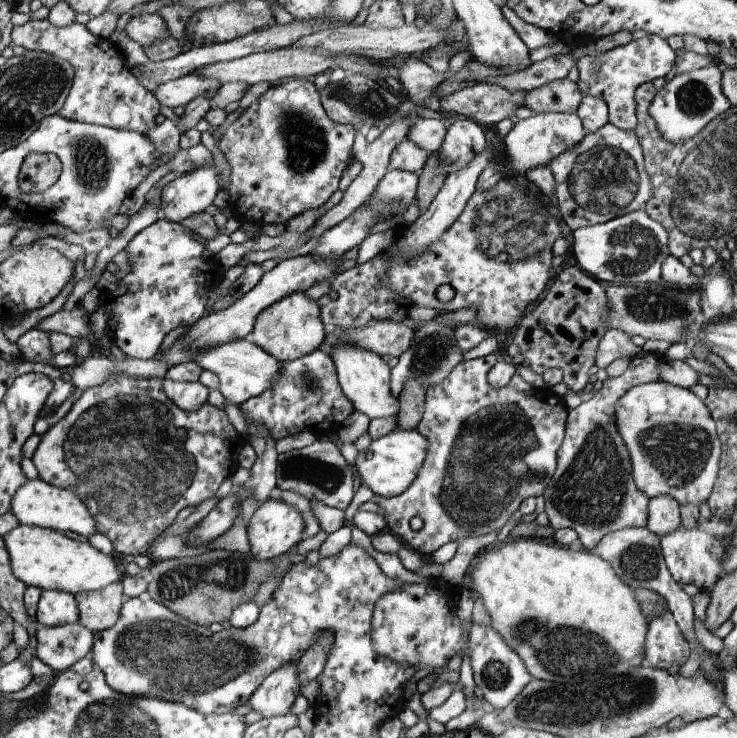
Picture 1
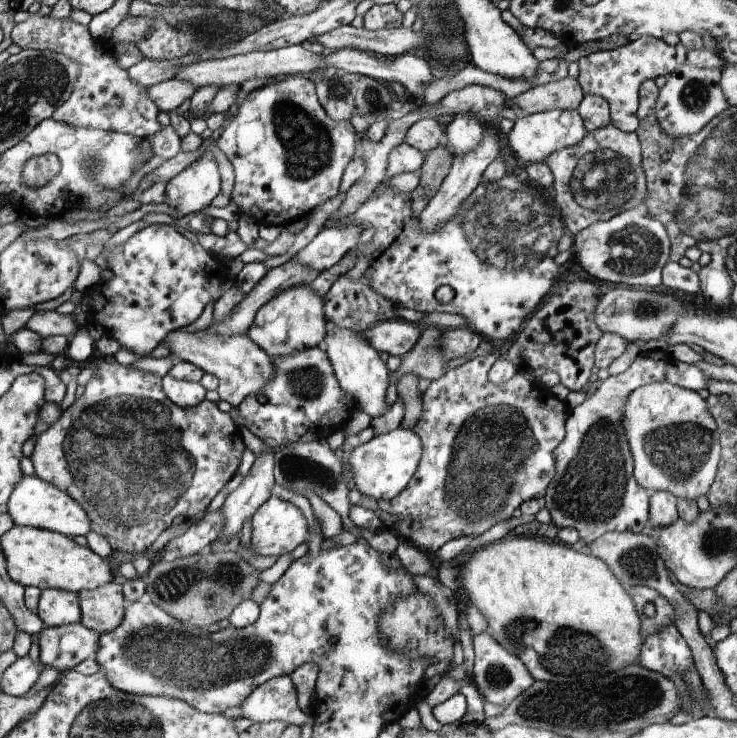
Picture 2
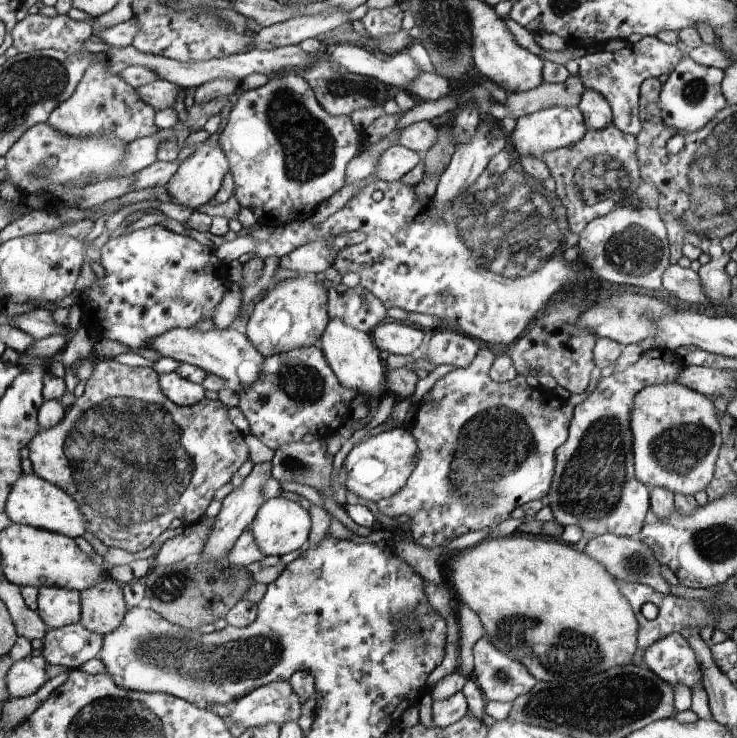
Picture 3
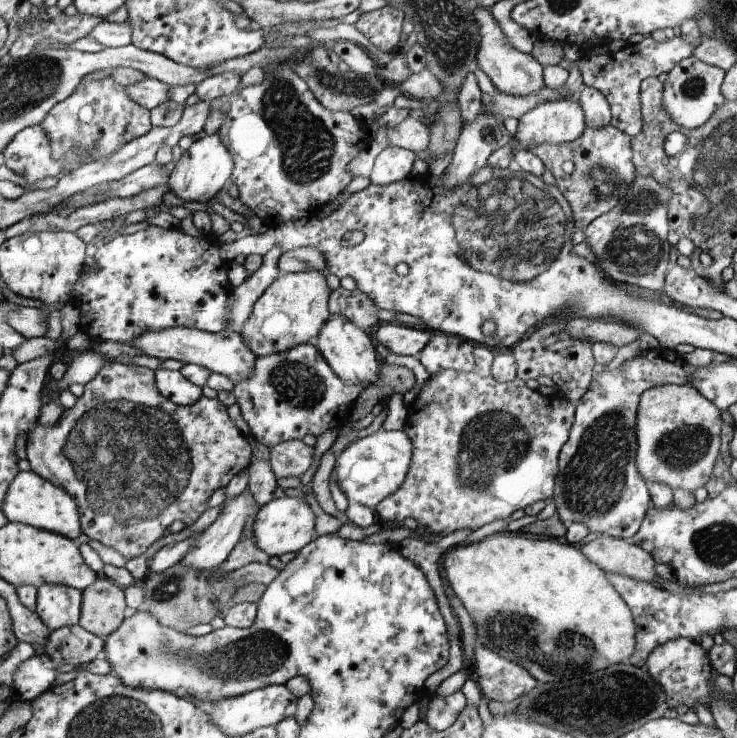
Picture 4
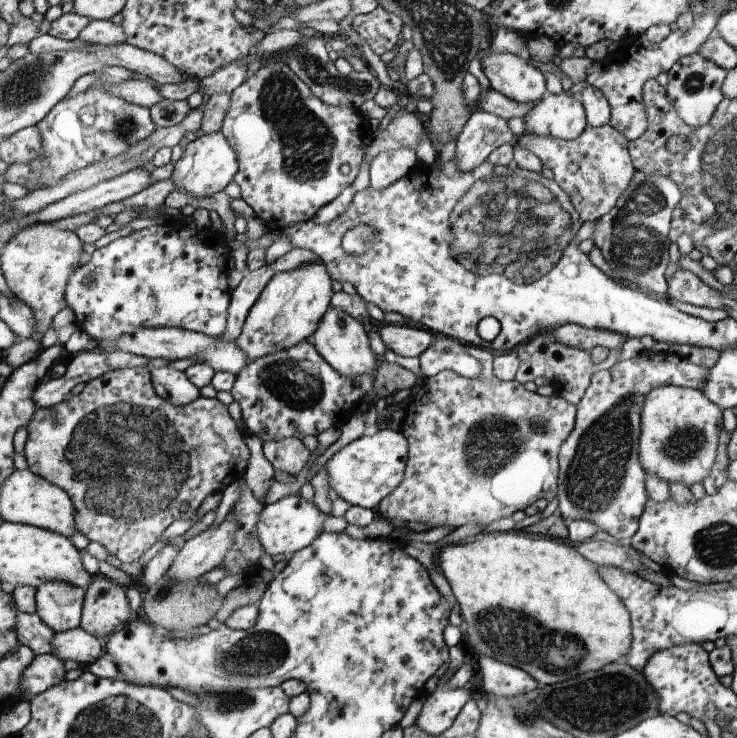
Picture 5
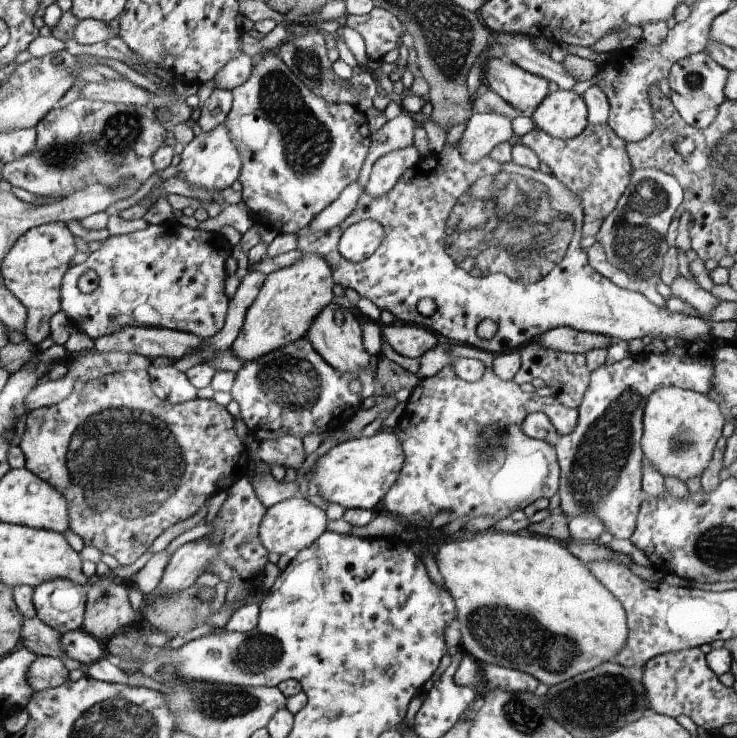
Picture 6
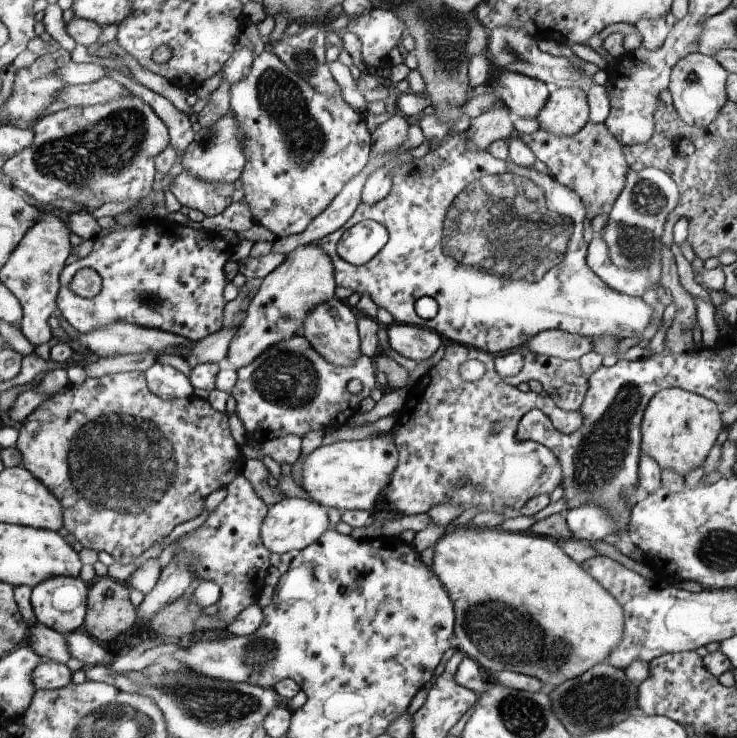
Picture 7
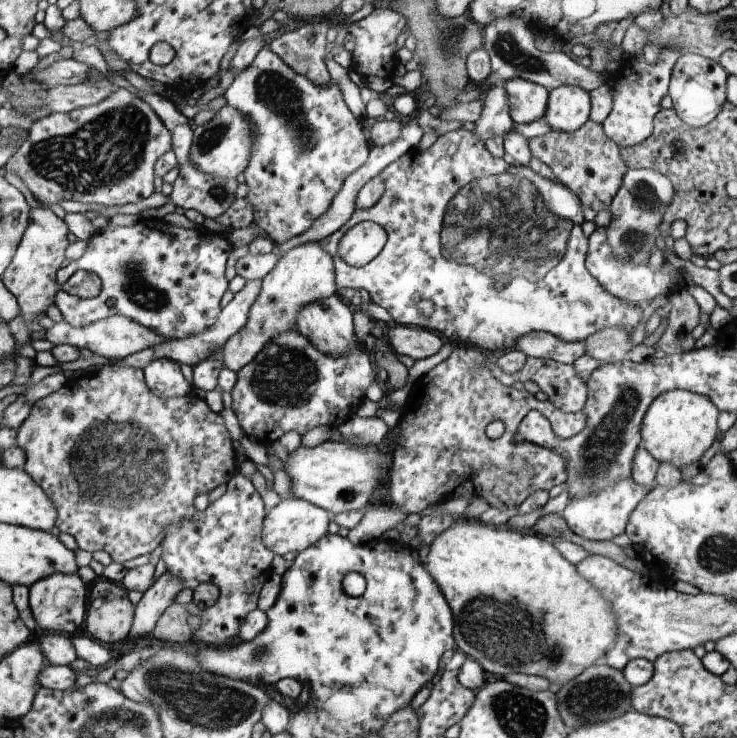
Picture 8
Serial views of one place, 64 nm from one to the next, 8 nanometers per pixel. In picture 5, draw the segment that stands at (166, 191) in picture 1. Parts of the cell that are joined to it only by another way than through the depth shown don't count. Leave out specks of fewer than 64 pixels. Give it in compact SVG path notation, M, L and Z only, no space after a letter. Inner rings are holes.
M218 131L193 137L186 146L186 150L183 151L181 158L176 162L170 179L172 179L178 192L183 192L188 196L206 198L206 196L214 196L214 194L222 192L232 182L239 167L236 150Z

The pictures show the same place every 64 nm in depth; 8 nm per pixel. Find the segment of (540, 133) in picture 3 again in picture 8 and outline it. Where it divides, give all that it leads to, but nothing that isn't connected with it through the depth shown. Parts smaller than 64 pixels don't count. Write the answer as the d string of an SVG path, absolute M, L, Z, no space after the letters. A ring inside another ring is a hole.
M572 85L549 91L547 111L542 120L556 132L571 133L584 126L592 113L592 96L583 88Z

